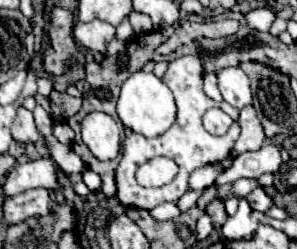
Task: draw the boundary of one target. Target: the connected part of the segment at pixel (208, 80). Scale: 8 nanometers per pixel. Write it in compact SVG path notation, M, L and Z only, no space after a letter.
M209 73L209 75L203 77L203 91L205 91L205 95L211 97L213 101L221 101L221 99L223 99L221 93L219 93L219 89L217 89L217 75L215 75L215 73Z

